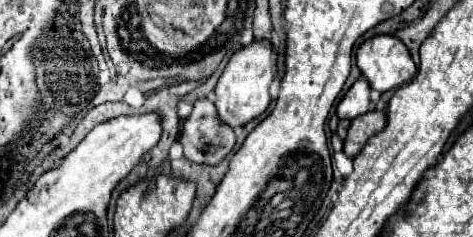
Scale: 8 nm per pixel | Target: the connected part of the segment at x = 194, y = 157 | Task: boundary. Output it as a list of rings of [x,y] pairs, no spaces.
[[[205,97],[195,103],[193,113],[183,123],[179,143],[189,161],[217,165],[233,149],[235,133],[219,119],[213,101]]]

